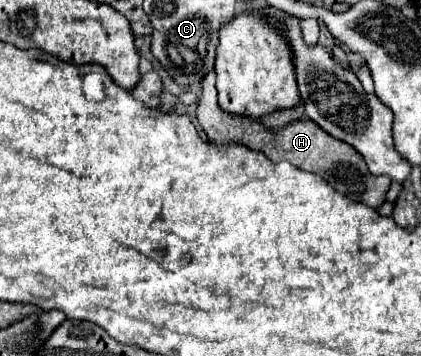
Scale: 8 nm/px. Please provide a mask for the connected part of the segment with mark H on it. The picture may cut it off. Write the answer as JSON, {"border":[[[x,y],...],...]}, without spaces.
{"border":[[[209,72],[203,78],[203,92],[201,92],[201,100],[199,100],[199,106],[197,106],[197,120],[199,120],[201,128],[205,130],[205,134],[209,136],[209,140],[215,140],[217,144],[239,140],[241,144],[249,146],[251,150],[263,152],[271,162],[287,160],[287,162],[299,166],[301,170],[319,174],[337,192],[345,194],[347,198],[351,198],[355,202],[367,204],[371,208],[377,208],[385,202],[385,192],[389,190],[391,180],[387,176],[371,176],[369,170],[367,170],[365,160],[361,158],[359,152],[355,152],[355,148],[349,148],[349,144],[329,136],[327,132],[321,132],[321,128],[317,128],[317,124],[313,124],[313,120],[307,120],[307,118],[293,120],[287,126],[279,128],[277,132],[271,132],[267,126],[263,126],[255,118],[227,114],[219,106],[219,100],[217,100],[215,72]]]}

